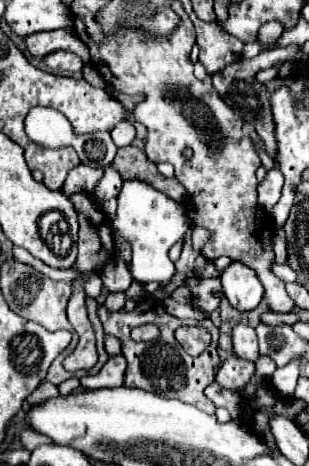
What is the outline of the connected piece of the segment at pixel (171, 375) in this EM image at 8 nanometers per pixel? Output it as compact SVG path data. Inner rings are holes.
M138 301L134 311L108 311L106 307L98 307L98 317L104 325L104 331L108 335L114 335L122 341L122 353L128 359L128 371L126 371L126 387L138 387L144 391L152 391L156 395L164 395L170 399L180 399L182 403L190 403L206 413L214 413L214 405L212 401L204 395L204 387L208 387L208 383L214 381L216 375L216 367L220 365L220 357L218 357L218 327L212 321L180 321L176 317L172 317L160 301ZM144 323L154 323L160 329L160 335L156 341L142 341L136 343L130 337L130 329L132 325L144 325ZM182 325L200 325L204 329L210 331L212 335L212 345L198 357L190 357L188 353L184 353L184 349L176 343L174 339L174 331Z

